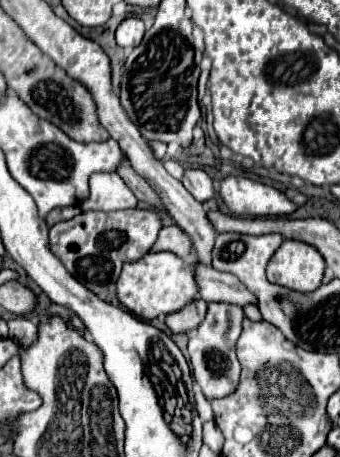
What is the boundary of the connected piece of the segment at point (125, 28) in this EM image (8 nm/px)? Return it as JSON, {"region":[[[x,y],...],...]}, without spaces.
{"region":[[[131,16],[131,18],[127,18],[127,20],[123,20],[123,22],[119,24],[115,36],[117,36],[117,44],[127,50],[127,48],[139,46],[143,34],[145,34],[143,22],[141,22],[139,18],[133,18],[133,16]]]}

